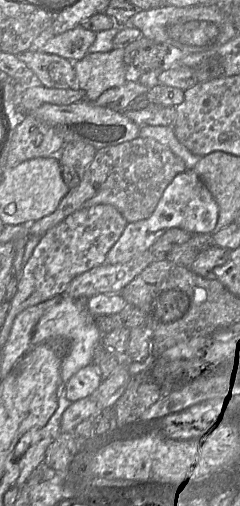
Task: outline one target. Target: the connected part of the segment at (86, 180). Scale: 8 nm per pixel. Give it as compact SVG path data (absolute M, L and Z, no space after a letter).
M138 137L131 141L97 150L79 185L69 190L54 212L31 223L28 226L28 234L42 237L48 230L58 225L75 211L98 204L112 205L128 223L147 219L154 212L166 187L176 175L185 170L187 168L180 157L175 155L167 146L150 138Z

